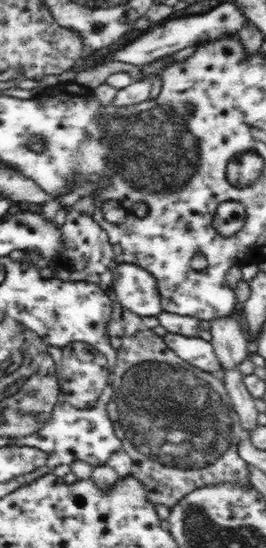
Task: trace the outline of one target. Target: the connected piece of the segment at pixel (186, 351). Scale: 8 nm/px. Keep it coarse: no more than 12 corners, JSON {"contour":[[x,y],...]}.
{"contour":[[167,333],[166,346],[207,373],[219,369],[209,341]]}

